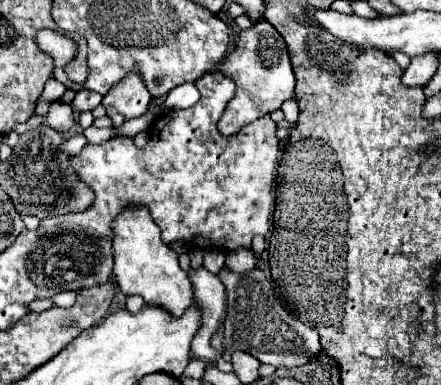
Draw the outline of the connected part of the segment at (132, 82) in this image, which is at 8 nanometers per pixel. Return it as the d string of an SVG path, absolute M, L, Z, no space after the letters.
M128 75L124 81L120 81L120 85L116 85L116 89L110 89L102 99L106 115L112 119L114 129L146 113L150 101L152 97L138 75Z

